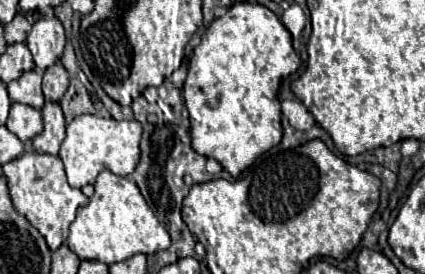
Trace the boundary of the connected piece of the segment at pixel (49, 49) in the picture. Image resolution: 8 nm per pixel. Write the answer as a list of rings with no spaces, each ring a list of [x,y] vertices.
[[[42,18],[32,26],[32,32],[28,34],[28,48],[34,56],[36,72],[44,72],[48,66],[56,64],[64,50],[64,28],[58,18]]]

